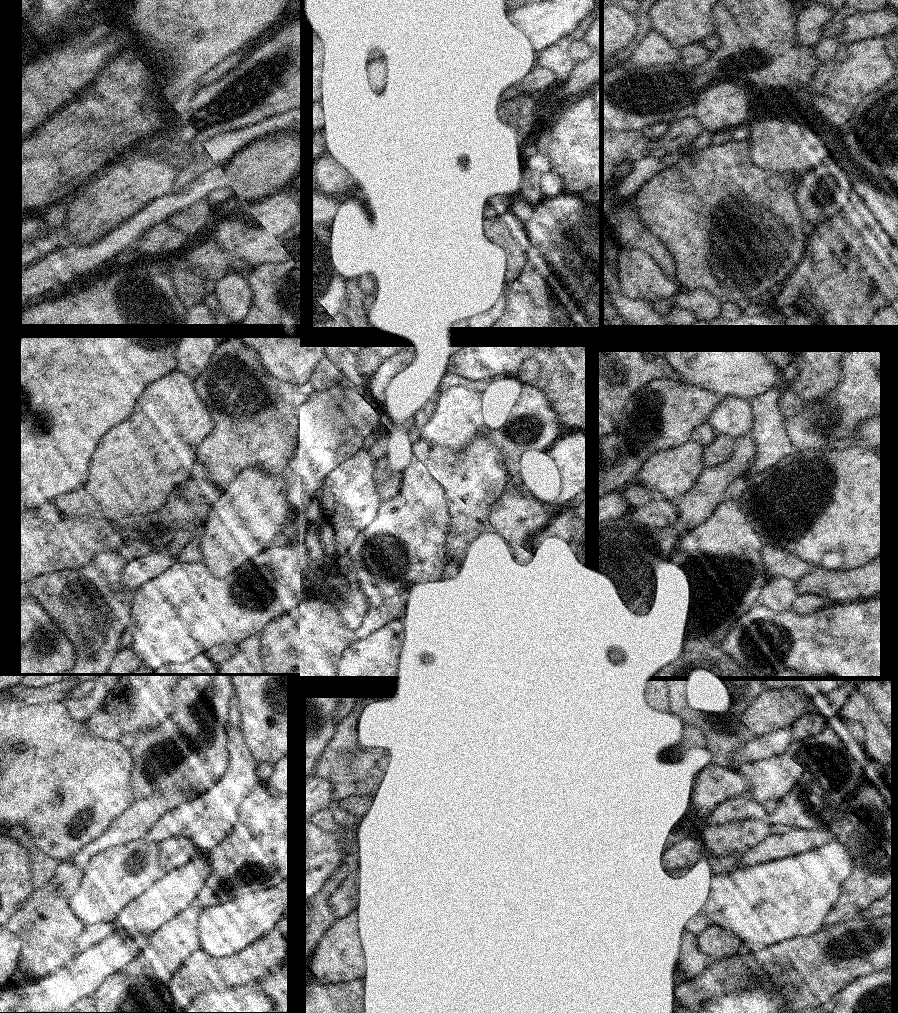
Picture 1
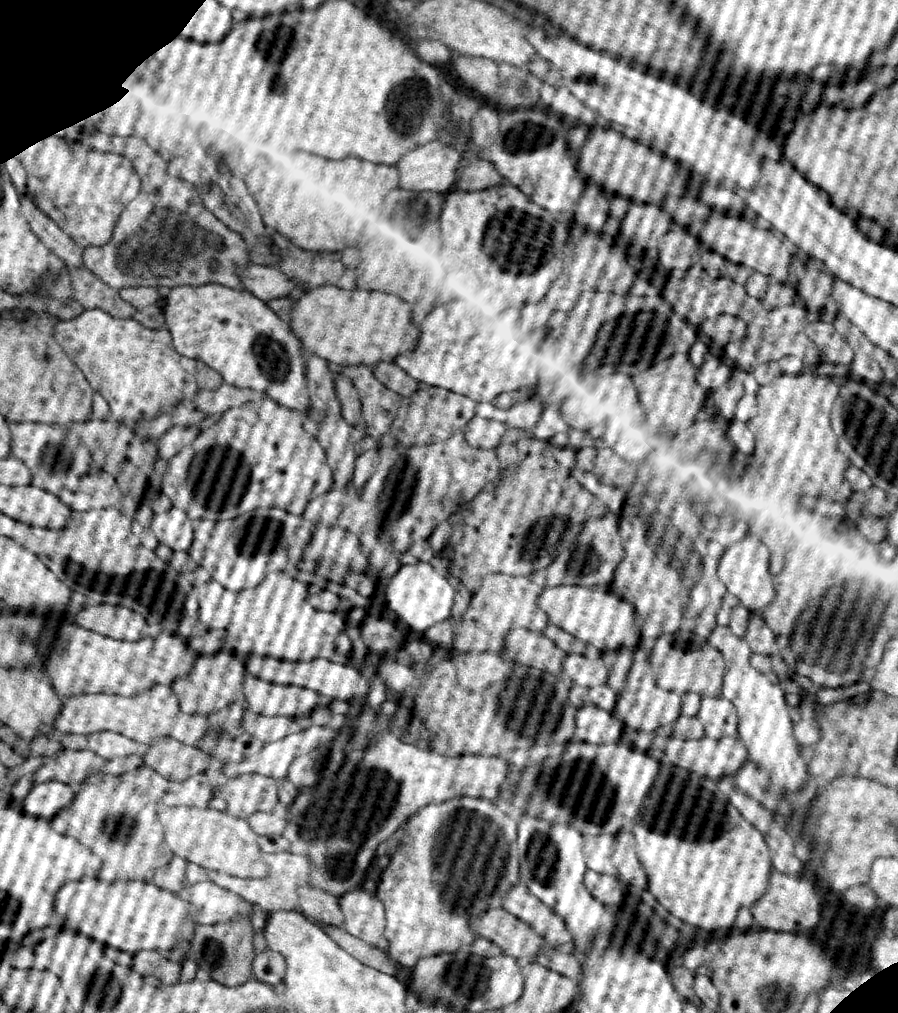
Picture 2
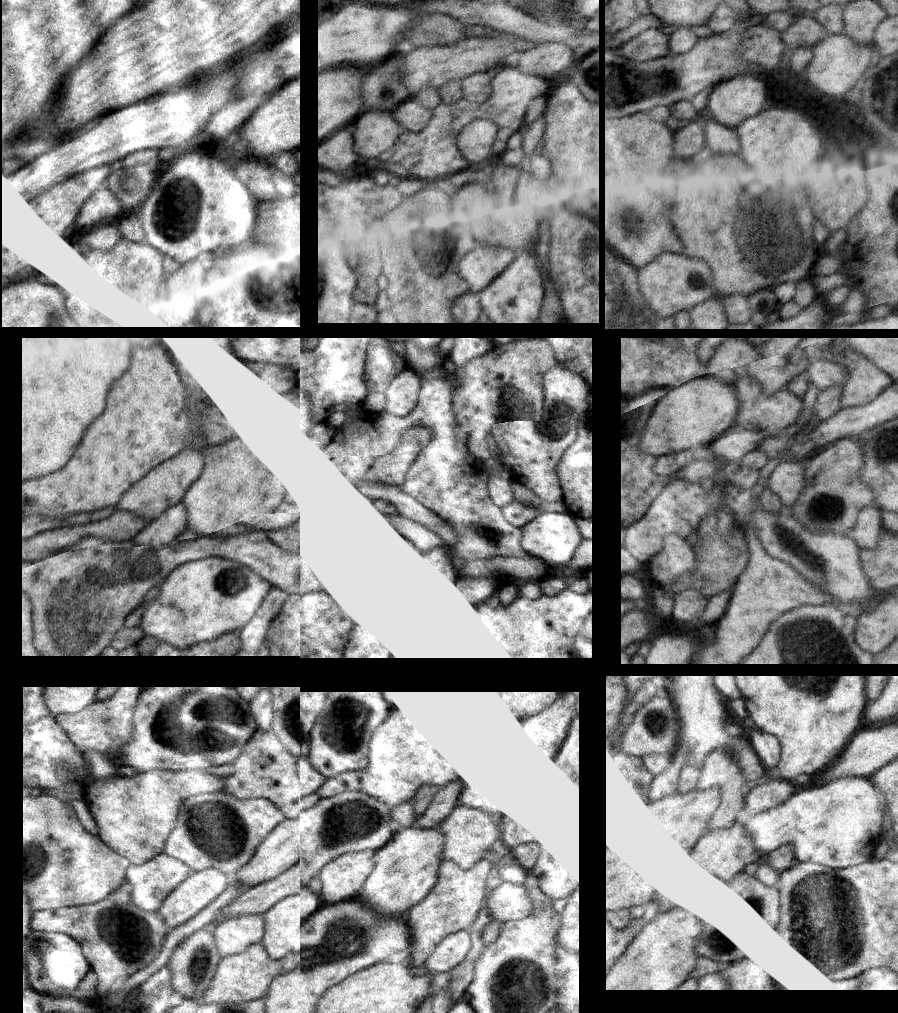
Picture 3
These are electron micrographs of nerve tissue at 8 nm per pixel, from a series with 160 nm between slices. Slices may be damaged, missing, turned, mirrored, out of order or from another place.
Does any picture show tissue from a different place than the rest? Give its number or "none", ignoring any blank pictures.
none

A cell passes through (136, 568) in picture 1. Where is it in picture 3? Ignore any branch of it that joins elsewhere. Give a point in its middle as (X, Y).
(166, 529)

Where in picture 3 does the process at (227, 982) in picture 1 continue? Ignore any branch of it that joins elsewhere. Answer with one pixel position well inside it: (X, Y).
(241, 978)

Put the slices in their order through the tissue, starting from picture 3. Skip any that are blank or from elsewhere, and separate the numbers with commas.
3, 2, 1

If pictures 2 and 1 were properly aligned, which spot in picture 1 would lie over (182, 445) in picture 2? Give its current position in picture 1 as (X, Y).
(236, 708)

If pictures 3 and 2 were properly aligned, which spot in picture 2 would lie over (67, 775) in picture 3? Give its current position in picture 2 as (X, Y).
(26, 303)

